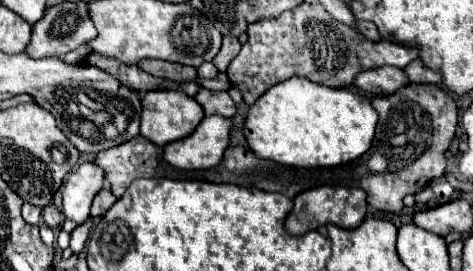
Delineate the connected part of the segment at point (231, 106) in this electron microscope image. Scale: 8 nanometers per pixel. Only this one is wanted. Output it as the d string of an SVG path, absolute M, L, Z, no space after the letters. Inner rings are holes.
M199 89L195 99L201 103L205 109L205 115L223 115L223 117L233 117L237 113L237 107L233 99L229 97L227 91L209 91L209 89Z

